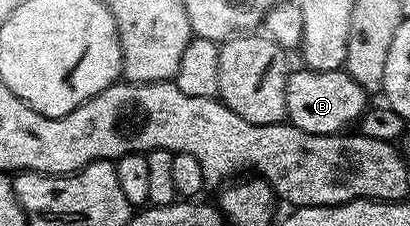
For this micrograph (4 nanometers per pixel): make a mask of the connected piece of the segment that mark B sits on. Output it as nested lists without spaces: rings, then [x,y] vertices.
[[[305,67],[291,72],[286,78],[284,87],[284,103],[286,104],[286,121],[295,125],[300,131],[328,135],[349,130],[361,118],[368,108],[368,94],[362,90],[360,83],[352,79],[346,73],[345,68],[333,69],[332,71],[316,71]]]

